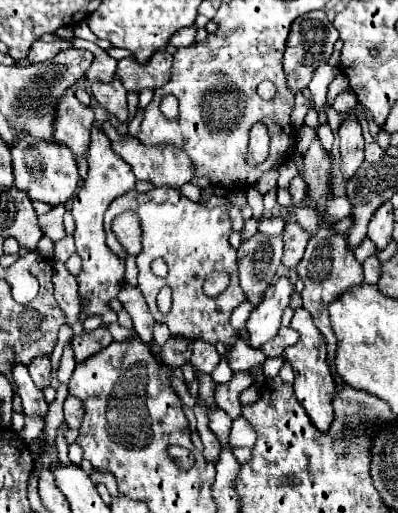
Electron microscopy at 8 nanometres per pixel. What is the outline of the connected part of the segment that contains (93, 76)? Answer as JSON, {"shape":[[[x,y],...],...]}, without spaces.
{"shape":[[[72,38],[69,42],[75,48],[86,49],[95,54],[95,60],[91,64],[91,70],[87,70],[87,80],[89,82],[111,82],[111,78],[115,78],[115,70],[117,70],[117,60],[113,60],[111,56],[107,56],[105,50],[101,50],[93,42],[86,40],[77,40]]]}

